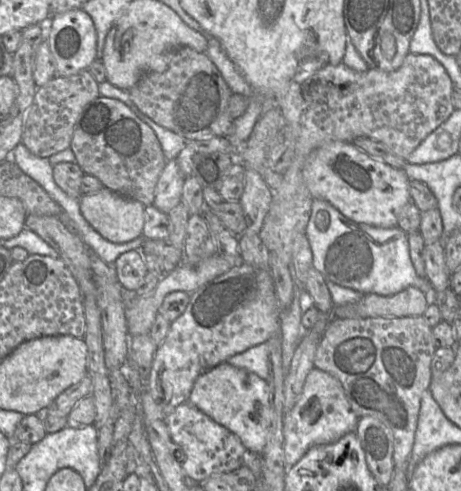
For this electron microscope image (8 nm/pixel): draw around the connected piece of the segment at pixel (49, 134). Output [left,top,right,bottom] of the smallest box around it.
[21,69,99,158]

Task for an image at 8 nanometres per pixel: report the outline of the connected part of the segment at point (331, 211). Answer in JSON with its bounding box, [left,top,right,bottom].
[306,199,436,301]

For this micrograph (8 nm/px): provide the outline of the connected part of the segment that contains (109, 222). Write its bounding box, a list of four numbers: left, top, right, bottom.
[79,187,145,243]

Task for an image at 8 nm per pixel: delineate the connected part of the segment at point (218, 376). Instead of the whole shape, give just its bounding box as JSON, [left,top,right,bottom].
[188,361,272,455]

